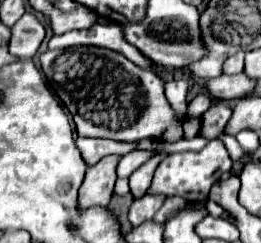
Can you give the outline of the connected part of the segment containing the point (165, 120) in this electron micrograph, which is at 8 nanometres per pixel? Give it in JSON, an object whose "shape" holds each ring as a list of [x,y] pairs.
{"shape":[[[96,46],[48,50],[40,56],[40,68],[70,110],[78,136],[112,138],[120,142],[138,142],[140,138],[180,140],[180,122],[176,122],[174,110],[164,96],[162,78],[138,68],[122,54]]]}

